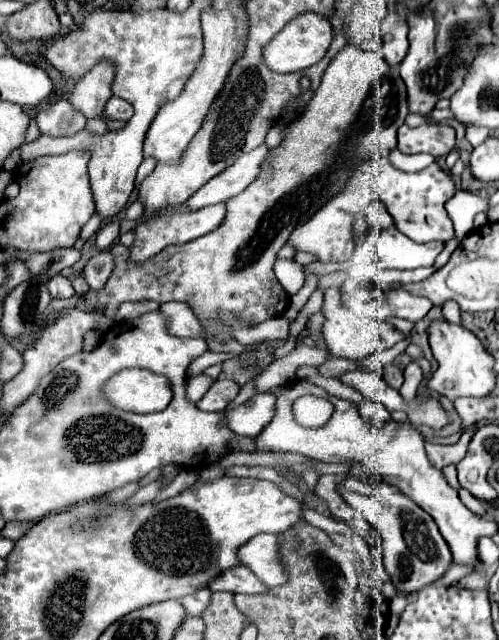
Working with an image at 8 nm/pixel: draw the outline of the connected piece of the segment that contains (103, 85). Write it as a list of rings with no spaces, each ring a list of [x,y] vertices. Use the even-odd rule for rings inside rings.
[[[102,63],[98,65],[96,69],[88,71],[84,75],[84,79],[80,79],[74,87],[74,91],[70,93],[68,101],[72,103],[72,107],[76,111],[80,111],[86,119],[96,119],[100,117],[108,131],[114,131],[114,129],[120,129],[124,127],[122,121],[112,121],[104,115],[104,105],[106,101],[112,97],[112,91],[110,91],[110,83],[112,83],[112,65],[108,63]]]

